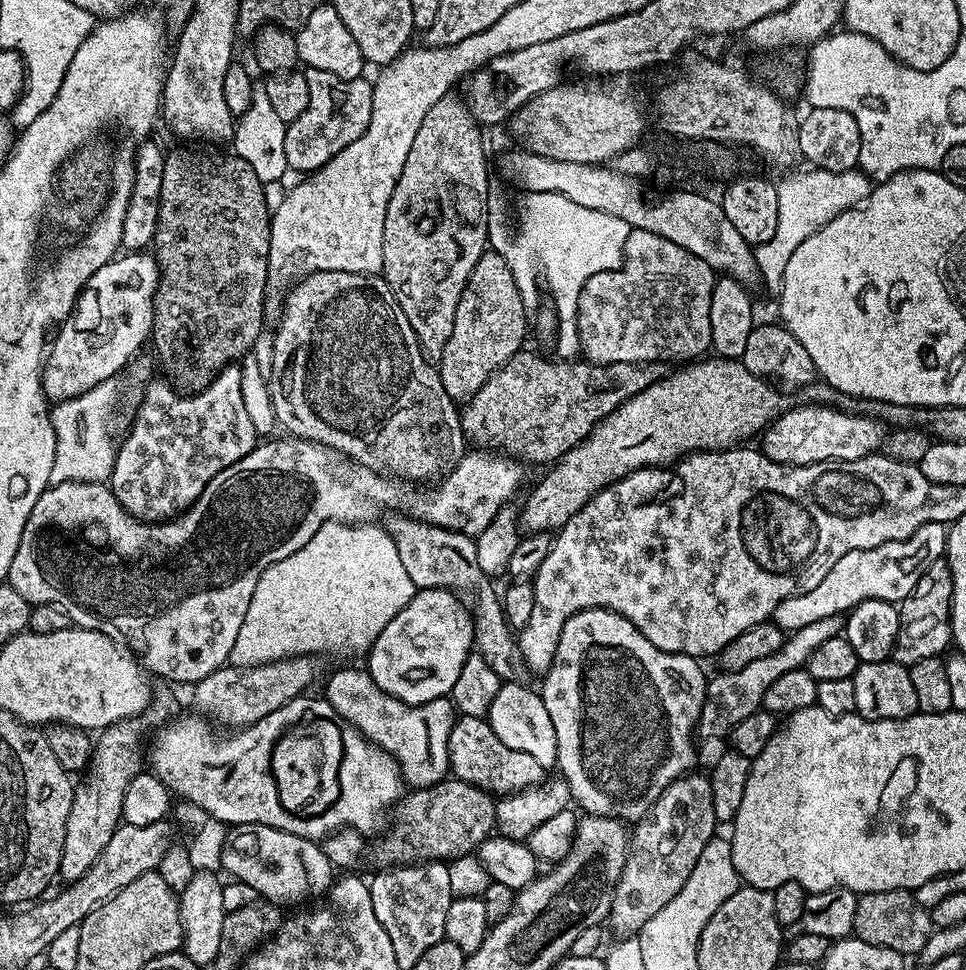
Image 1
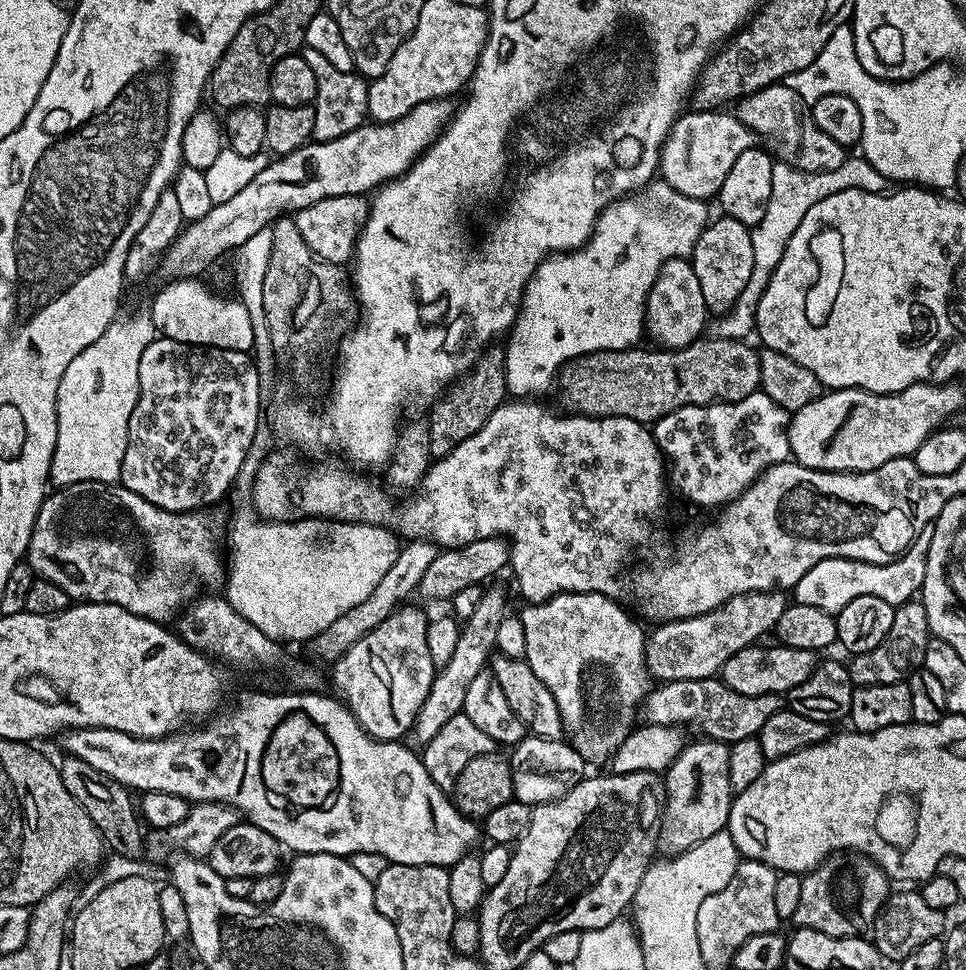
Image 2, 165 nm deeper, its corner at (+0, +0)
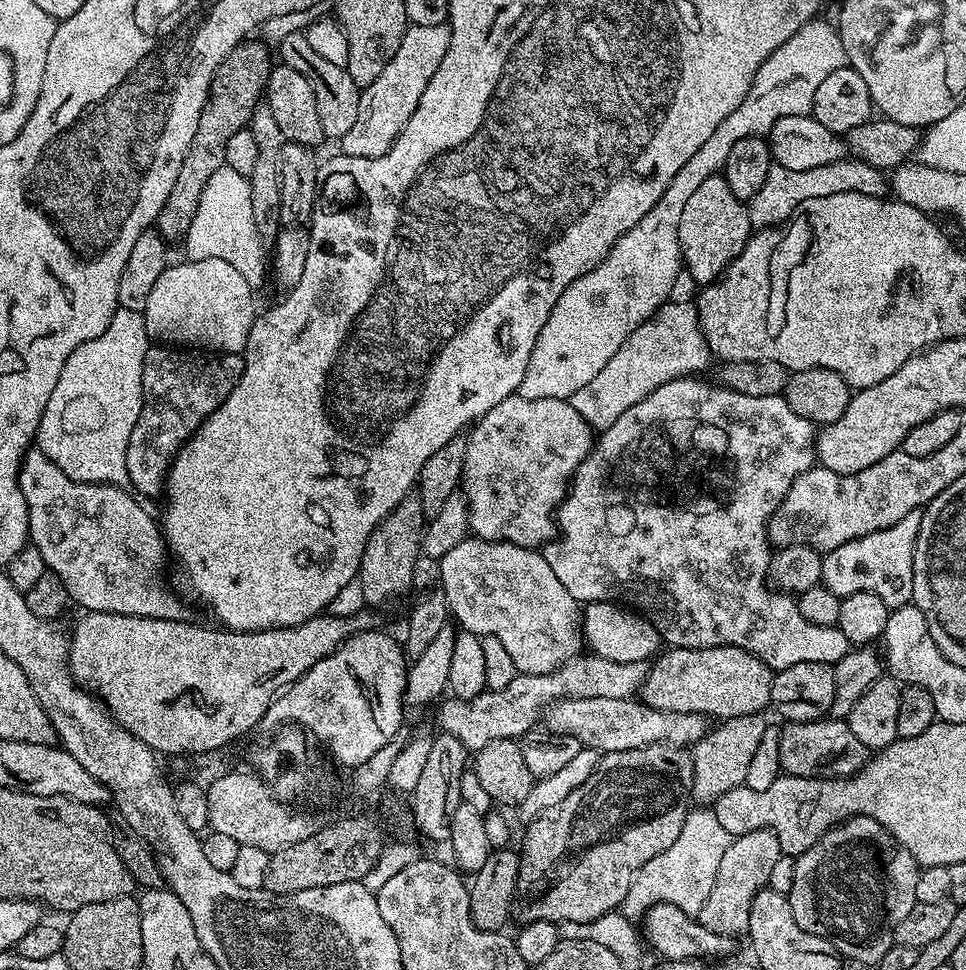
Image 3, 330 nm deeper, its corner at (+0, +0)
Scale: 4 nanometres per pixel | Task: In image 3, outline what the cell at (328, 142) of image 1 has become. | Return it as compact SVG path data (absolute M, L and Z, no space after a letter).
M288 32L280 40L280 57L285 64L289 64L306 82L310 82L310 90L314 90L314 102L318 102L318 118L322 122L325 137L339 138L354 126L358 118L358 102L360 101L361 88L356 85L354 78L350 78L347 68L334 66L327 58L321 58L310 42L306 42L304 32Z

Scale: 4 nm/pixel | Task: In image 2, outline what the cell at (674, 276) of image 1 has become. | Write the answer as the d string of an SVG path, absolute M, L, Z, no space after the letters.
M691 259L667 260L648 295L644 311L646 336L660 348L685 348L705 335L704 323L710 319L698 277L692 269Z

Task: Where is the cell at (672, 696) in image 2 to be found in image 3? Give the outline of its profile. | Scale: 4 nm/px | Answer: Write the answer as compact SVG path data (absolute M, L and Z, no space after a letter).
M570 698L559 700L544 709L542 724L549 732L578 738L585 748L593 748L601 754L641 748L647 744L673 744L675 748L694 746L710 730L709 717L690 712L654 710L629 698Z

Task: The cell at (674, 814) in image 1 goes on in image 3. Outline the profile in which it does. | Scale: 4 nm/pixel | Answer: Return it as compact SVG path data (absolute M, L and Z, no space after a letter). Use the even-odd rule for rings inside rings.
M761 713L746 714L738 718L719 721L691 749L692 754L692 791L693 801L704 806L715 805L722 794L741 787L746 778L746 769L750 766L750 757L758 742L762 742L762 734L770 727ZM717 727L717 728L716 728Z

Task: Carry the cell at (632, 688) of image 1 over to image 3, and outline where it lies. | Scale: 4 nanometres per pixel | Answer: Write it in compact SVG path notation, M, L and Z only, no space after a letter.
M466 538L458 542L458 546L450 550L450 554L442 557L438 562L438 568L438 588L446 594L451 619L465 632L473 632L478 637L498 638L498 642L502 642L502 646L510 653L517 673L546 674L561 668L573 657L581 655L582 636L578 631L581 609L577 600L570 598L566 586L558 582L554 570L550 570L550 562L546 562L544 555L537 549L523 548L501 540Z

